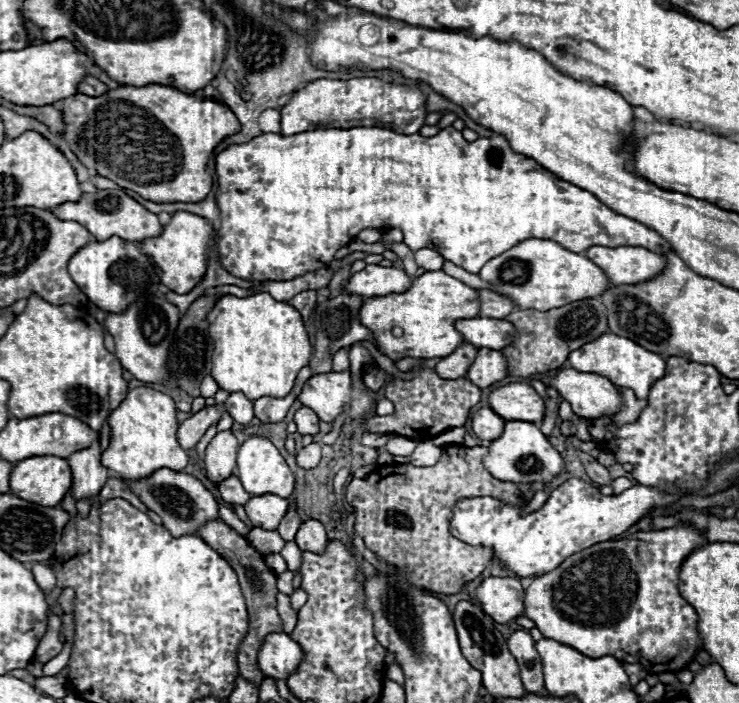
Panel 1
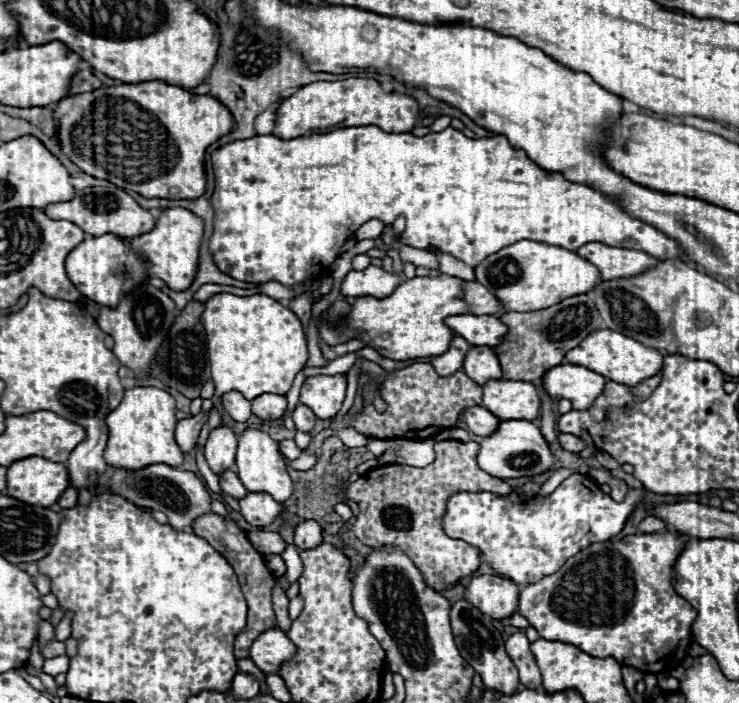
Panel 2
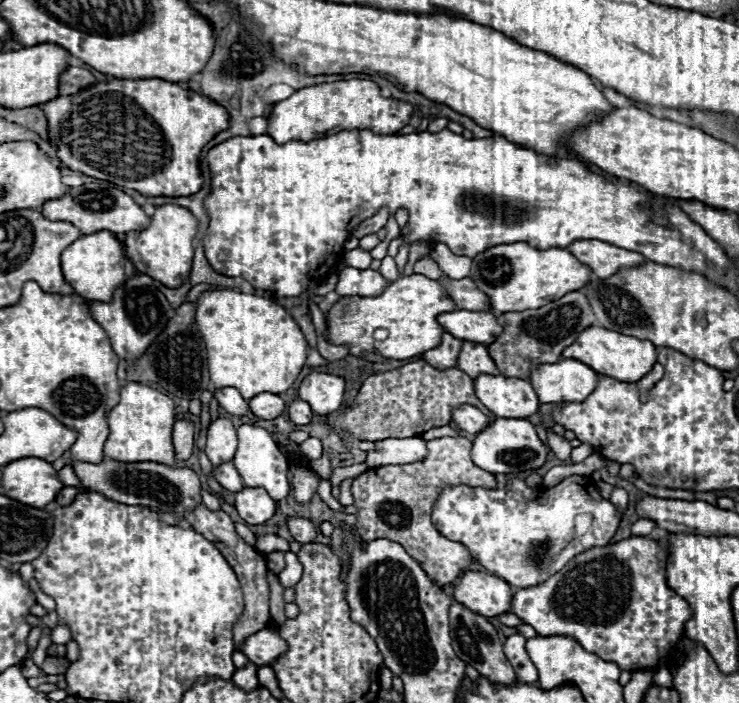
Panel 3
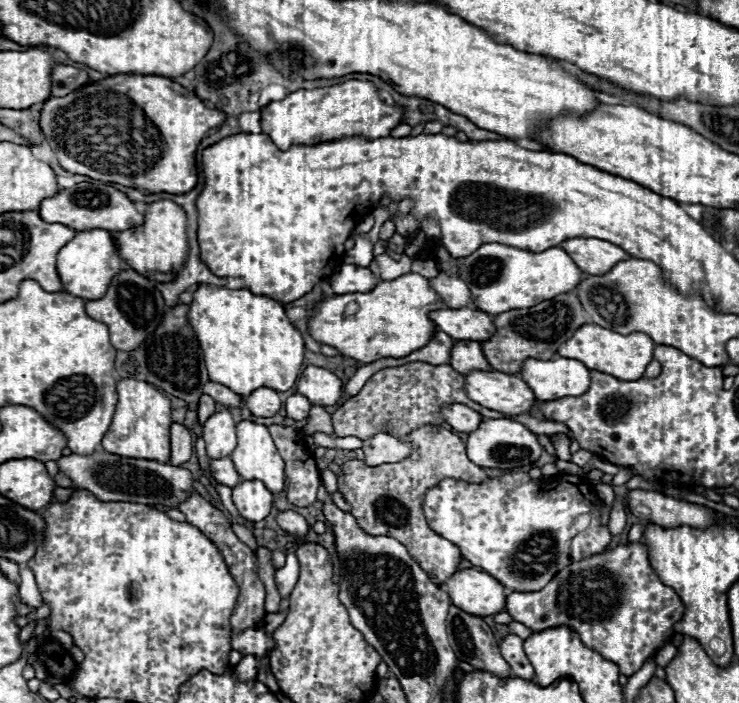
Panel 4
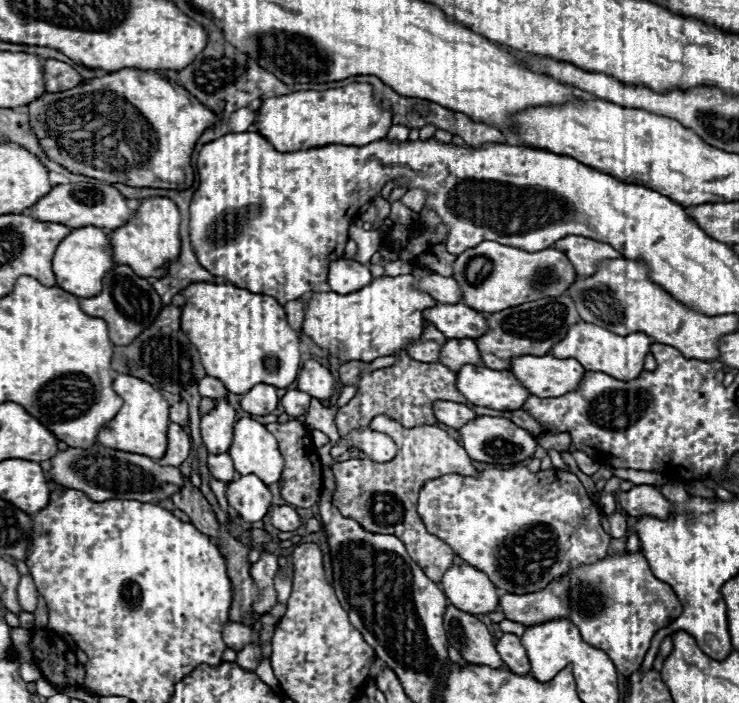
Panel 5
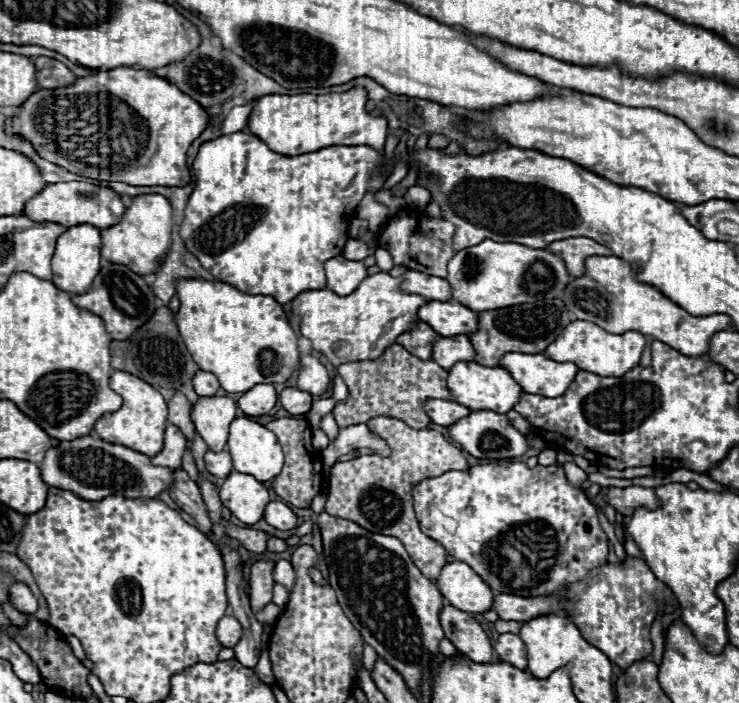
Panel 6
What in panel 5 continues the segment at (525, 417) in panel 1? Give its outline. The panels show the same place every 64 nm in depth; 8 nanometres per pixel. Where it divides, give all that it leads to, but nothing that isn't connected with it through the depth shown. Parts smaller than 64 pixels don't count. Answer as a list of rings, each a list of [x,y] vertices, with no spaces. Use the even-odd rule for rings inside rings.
[[[464,364],[456,372],[456,388],[470,404],[500,412],[522,408],[524,398],[530,394],[512,372],[474,364]]]

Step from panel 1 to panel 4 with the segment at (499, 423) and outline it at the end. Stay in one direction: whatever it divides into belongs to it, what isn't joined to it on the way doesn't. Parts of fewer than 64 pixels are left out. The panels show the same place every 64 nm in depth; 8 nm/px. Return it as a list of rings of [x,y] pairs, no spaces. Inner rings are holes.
[[[444,404],[442,406],[442,416],[444,416],[446,424],[450,424],[458,432],[476,430],[476,426],[482,420],[482,416],[476,410],[468,408],[464,404]]]

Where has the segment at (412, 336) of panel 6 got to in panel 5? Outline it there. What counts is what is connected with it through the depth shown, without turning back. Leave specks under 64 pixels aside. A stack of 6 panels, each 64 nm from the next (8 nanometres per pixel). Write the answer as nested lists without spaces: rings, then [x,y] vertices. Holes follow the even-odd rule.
[[[424,326],[424,332],[418,340],[410,342],[406,346],[406,352],[410,354],[410,358],[420,360],[420,362],[436,362],[438,354],[440,354],[440,346],[446,342],[444,334],[440,334],[434,326]]]

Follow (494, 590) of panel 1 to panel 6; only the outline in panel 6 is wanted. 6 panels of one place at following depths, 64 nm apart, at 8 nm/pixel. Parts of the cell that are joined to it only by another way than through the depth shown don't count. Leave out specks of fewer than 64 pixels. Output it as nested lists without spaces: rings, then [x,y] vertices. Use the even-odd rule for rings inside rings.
[[[448,562],[442,566],[436,586],[442,596],[458,610],[484,614],[492,608],[492,590],[488,584],[464,562]]]

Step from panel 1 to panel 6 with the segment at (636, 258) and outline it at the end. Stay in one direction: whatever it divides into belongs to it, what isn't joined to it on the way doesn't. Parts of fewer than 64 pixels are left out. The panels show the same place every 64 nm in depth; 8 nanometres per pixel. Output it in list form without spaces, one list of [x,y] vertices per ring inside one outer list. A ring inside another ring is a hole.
[[[566,238],[566,240],[556,240],[546,246],[546,250],[552,250],[552,254],[560,256],[568,274],[578,278],[584,274],[584,258],[588,256],[600,256],[600,254],[612,254],[606,246],[590,240],[590,238]]]

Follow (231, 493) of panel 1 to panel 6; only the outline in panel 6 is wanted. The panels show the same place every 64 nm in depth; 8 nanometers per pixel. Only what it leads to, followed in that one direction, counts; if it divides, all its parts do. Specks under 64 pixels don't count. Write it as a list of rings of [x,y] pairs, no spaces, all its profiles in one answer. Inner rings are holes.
[[[208,450],[204,456],[204,462],[206,462],[208,472],[214,474],[216,478],[226,478],[232,470],[232,460],[230,460],[230,454],[226,450],[222,450],[222,452]]]

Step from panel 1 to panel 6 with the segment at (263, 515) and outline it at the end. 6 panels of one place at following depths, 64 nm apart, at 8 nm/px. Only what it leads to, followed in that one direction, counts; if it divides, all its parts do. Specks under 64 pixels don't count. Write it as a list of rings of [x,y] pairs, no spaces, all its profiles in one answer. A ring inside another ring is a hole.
[[[232,470],[220,486],[220,500],[240,522],[254,524],[262,518],[264,506],[270,502],[270,494],[254,476]]]

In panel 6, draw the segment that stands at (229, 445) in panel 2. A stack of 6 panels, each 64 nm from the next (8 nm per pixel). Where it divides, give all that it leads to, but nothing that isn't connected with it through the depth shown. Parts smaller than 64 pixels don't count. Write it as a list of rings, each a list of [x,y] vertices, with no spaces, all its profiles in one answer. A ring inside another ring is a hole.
[[[200,396],[190,408],[196,432],[210,450],[224,450],[228,442],[228,426],[236,418],[236,402],[228,396]]]

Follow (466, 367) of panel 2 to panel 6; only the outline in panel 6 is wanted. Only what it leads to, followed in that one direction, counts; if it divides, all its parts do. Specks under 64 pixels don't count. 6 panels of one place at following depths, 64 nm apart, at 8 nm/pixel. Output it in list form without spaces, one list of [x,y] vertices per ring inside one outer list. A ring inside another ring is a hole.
[[[460,334],[460,336],[438,336],[432,342],[432,360],[436,364],[440,364],[442,368],[452,368],[456,362],[470,362],[474,360],[474,348],[468,340],[468,336]]]

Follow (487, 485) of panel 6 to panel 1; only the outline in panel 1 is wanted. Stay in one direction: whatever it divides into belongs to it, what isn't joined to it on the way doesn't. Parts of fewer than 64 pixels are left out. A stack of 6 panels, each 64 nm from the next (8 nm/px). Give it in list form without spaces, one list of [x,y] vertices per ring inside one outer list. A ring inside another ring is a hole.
[[[570,478],[550,494],[542,508],[530,514],[524,514],[524,506],[510,506],[490,496],[460,498],[452,508],[450,534],[468,544],[490,548],[494,560],[522,580],[552,572],[564,558],[626,532],[654,506],[662,508],[678,498],[682,498],[682,494],[664,494],[642,484],[624,490],[620,496],[604,496],[592,484]]]

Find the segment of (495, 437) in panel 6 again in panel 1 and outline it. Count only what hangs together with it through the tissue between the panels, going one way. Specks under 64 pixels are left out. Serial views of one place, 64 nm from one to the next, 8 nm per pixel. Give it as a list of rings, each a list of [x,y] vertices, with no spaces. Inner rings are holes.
[[[506,422],[504,434],[488,446],[484,468],[504,482],[544,482],[550,484],[564,468],[560,454],[552,448],[548,438],[532,422]]]

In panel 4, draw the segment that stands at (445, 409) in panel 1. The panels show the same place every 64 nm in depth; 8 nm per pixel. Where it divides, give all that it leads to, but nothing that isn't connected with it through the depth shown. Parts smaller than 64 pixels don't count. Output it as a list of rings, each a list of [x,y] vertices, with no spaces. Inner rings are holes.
[[[408,362],[404,366],[398,368],[384,368],[380,372],[376,372],[366,384],[364,388],[350,398],[348,402],[344,402],[334,414],[332,414],[332,424],[334,424],[334,434],[344,438],[344,436],[356,436],[356,438],[370,438],[372,434],[384,432],[386,428],[392,430],[396,434],[408,434],[408,430],[414,430],[422,424],[432,424],[432,426],[440,426],[444,422],[440,410],[444,404],[466,404],[470,408],[474,408],[476,412],[480,412],[482,418],[508,418],[526,424],[534,434],[570,434],[570,430],[564,424],[556,424],[556,422],[542,422],[538,418],[534,418],[530,412],[524,414],[505,415],[494,410],[488,410],[476,402],[472,402],[464,390],[460,390],[460,382],[464,382],[464,376],[458,374],[452,366],[448,364],[440,364],[440,366],[432,366],[426,362]]]

